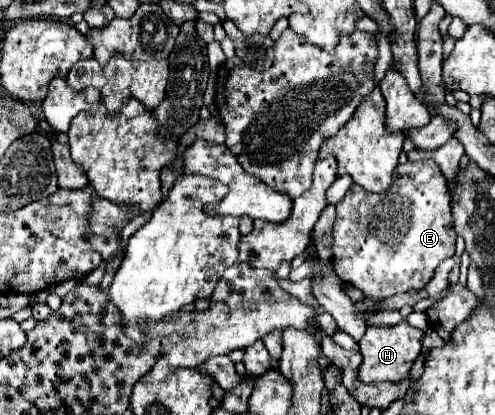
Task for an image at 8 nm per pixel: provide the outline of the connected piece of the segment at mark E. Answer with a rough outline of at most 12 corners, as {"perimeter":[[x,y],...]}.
{"perimeter":[[437,164],[335,204],[331,264],[379,300],[455,254]]}

